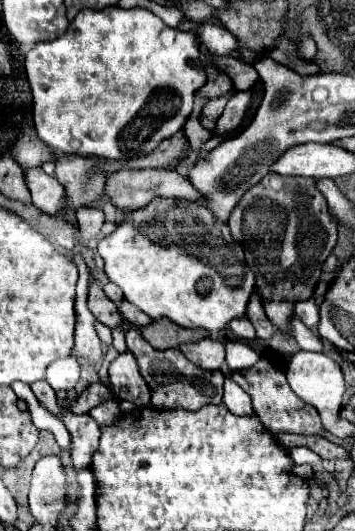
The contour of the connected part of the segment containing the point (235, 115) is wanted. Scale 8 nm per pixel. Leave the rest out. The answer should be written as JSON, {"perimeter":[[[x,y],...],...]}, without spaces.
{"perimeter":[[[235,91],[229,97],[229,101],[227,101],[223,113],[221,113],[221,117],[217,119],[215,133],[219,135],[219,133],[225,133],[225,131],[231,131],[231,129],[239,127],[243,115],[247,111],[249,101],[251,101],[251,91]]]}

